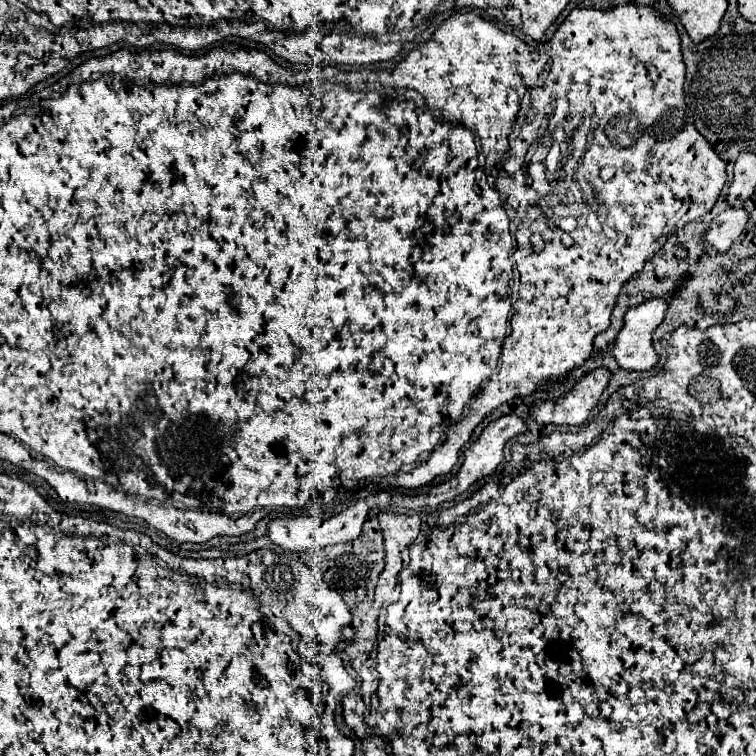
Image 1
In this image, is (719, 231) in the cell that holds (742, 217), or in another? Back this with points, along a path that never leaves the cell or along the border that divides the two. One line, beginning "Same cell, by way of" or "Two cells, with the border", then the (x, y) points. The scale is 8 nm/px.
Same cell, by way of (730, 225)

